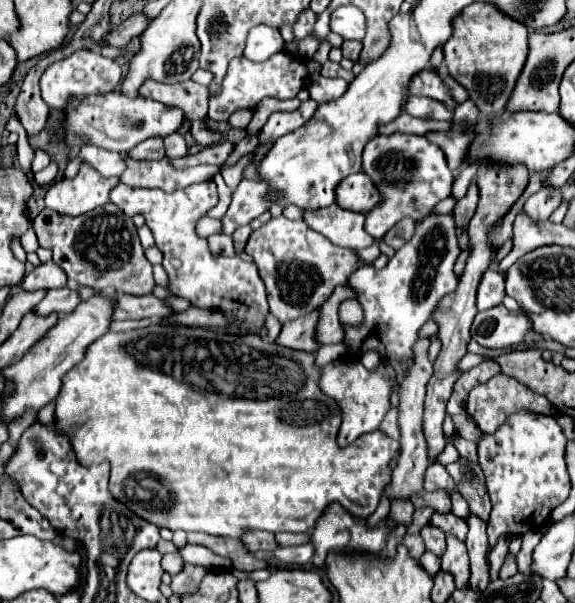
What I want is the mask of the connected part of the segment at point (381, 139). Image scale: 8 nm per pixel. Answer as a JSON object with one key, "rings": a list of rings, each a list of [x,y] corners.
{"rings":[[[391,134],[391,136],[373,136],[363,152],[361,170],[377,184],[381,192],[381,204],[369,210],[365,216],[365,230],[373,238],[383,238],[385,232],[403,218],[421,220],[431,214],[437,202],[451,194],[453,174],[447,168],[445,154],[425,136],[413,134]]]}

